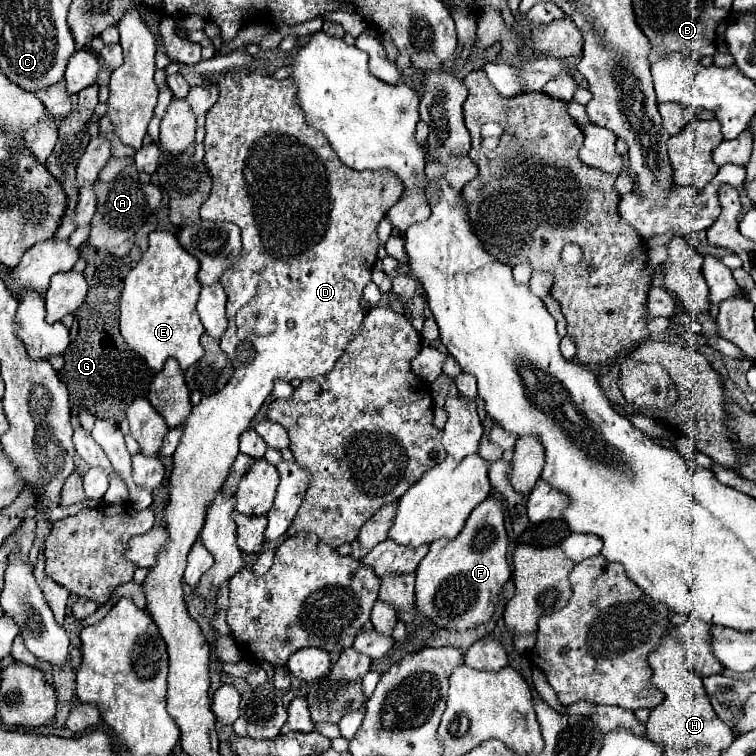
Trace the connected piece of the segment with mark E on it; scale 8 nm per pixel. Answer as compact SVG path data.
M151 232L149 248L125 278L119 304L121 336L129 348L137 352L155 372L163 368L167 358L175 358L179 366L187 370L203 356L199 338L205 330L195 308L201 290L197 272L199 260L181 248L175 234Z

